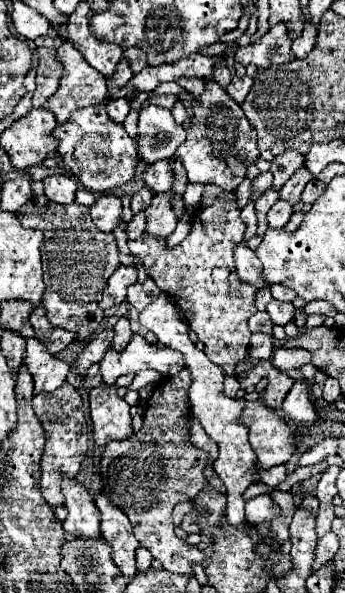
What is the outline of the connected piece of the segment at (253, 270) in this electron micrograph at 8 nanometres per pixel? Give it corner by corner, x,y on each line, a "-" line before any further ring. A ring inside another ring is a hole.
241,242
235,250
235,270
243,282
253,284
255,288
267,286
265,282
261,282
261,262
245,242

